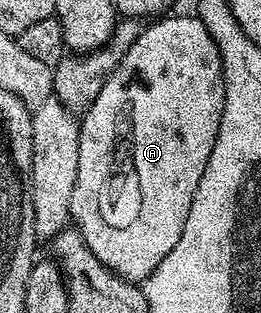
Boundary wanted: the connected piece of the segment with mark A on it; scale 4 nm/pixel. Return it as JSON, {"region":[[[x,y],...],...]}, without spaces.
{"region":[[[197,16],[170,17],[151,21],[143,29],[108,76],[95,102],[81,115],[78,128],[80,160],[70,205],[73,225],[84,236],[88,248],[92,248],[92,256],[96,256],[100,264],[135,284],[145,283],[160,260],[176,248],[200,176],[204,176],[204,168],[208,168],[226,103],[216,40],[212,40],[208,28],[204,28]]]}

